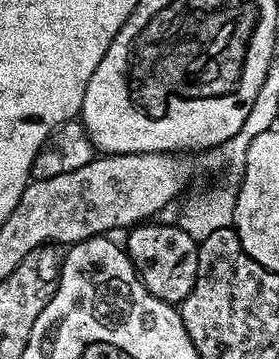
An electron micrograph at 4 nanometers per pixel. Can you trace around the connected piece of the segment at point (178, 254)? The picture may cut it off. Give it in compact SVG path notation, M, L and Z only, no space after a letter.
M142 223L132 226L127 233L129 238L123 241L123 248L129 254L131 263L137 272L137 278L145 284L147 291L151 291L151 295L163 299L168 305L177 305L183 299L187 299L191 287L195 287L197 268L199 267L199 259L197 258L199 243L194 237L187 235L187 231L183 231L176 223L169 223L169 225L153 224L157 223Z

